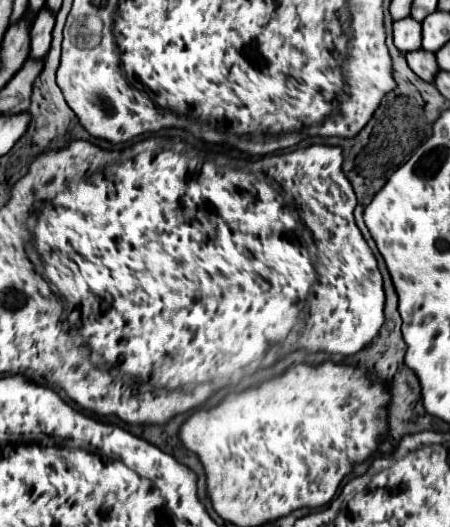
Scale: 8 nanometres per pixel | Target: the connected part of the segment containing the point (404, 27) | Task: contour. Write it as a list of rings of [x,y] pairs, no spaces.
[[[405,17],[405,19],[395,21],[393,41],[401,53],[421,49],[421,23],[415,21],[413,17]]]

